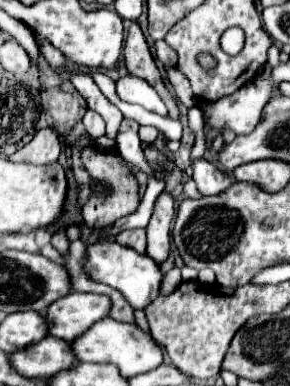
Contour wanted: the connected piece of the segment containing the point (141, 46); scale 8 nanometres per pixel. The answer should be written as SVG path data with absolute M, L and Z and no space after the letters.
M132 22L128 34L126 34L126 42L124 42L124 64L126 64L126 70L132 74L132 76L138 76L138 78L144 78L162 98L162 102L166 104L168 108L168 116L170 118L178 118L178 104L174 100L174 96L168 92L158 68L156 68L156 62L148 50L148 44L144 40L144 34L138 26L138 22Z

